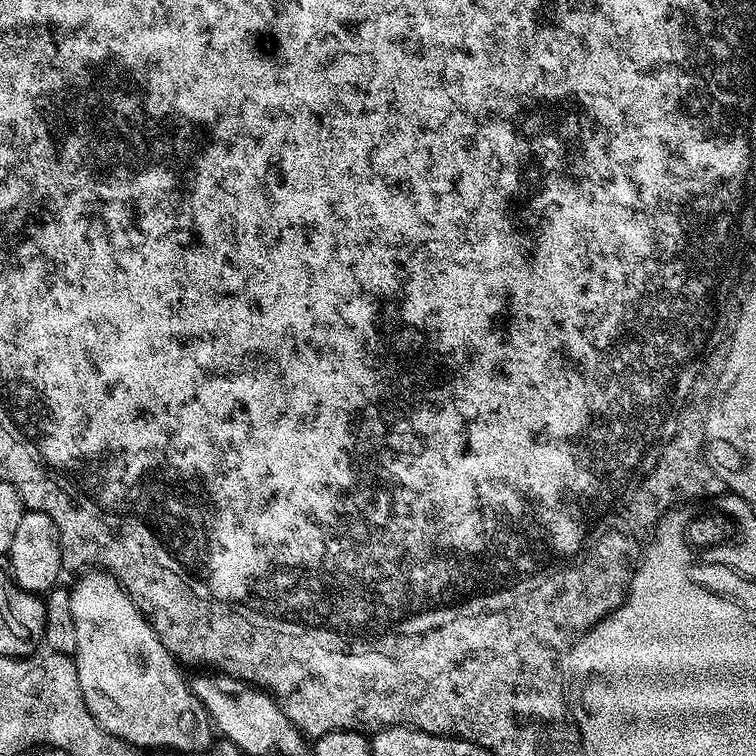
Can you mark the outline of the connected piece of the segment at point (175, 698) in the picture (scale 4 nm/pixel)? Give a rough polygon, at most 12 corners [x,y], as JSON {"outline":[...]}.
{"outline":[[107,574],[71,589],[90,714],[137,750],[206,751],[214,725]]}

